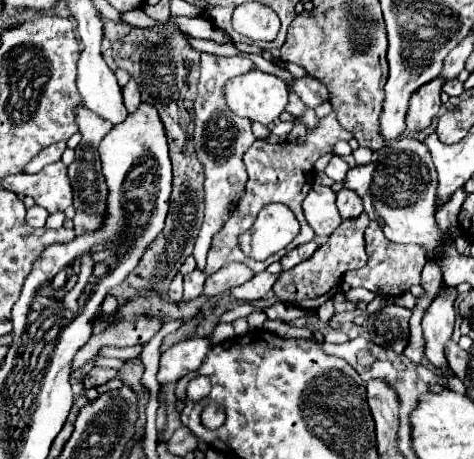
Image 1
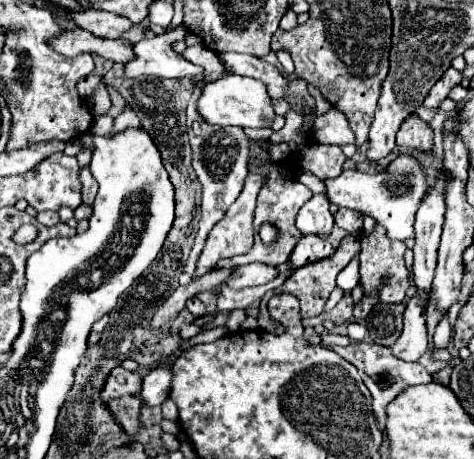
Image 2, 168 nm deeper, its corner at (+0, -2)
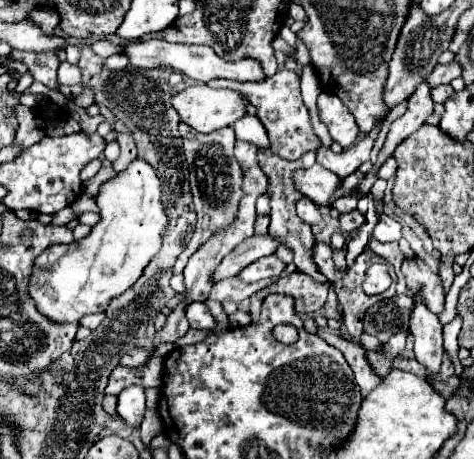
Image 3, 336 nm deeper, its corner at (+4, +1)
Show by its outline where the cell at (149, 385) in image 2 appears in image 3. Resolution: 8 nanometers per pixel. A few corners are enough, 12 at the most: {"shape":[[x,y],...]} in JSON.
{"shape":[[127,387],[117,401],[117,415],[127,427],[141,425],[145,389]]}

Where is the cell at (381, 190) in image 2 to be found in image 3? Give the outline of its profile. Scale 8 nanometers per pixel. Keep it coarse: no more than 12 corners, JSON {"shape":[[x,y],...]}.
{"shape":[[315,163],[295,171],[293,185],[325,205],[339,179]]}

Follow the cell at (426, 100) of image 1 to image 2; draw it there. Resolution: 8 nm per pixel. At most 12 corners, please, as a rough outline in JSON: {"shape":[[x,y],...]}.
{"shape":[[407,116],[397,144],[429,152],[433,130],[419,116]]}

